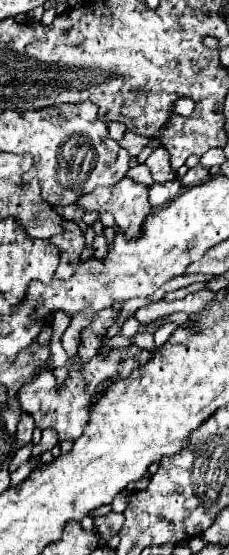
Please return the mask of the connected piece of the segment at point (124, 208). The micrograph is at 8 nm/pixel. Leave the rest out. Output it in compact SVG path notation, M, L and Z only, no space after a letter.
M122 178L116 186L96 188L90 194L82 194L76 204L88 212L110 212L116 220L116 228L126 238L136 238L144 218L150 214L148 188L130 178Z

